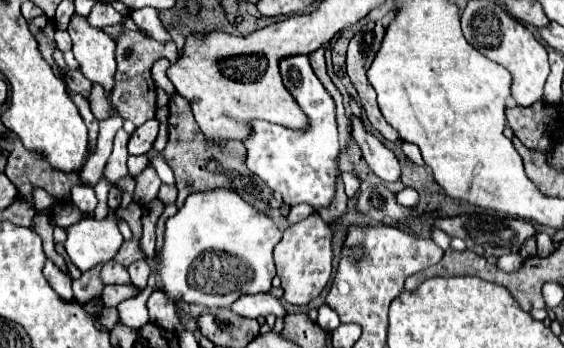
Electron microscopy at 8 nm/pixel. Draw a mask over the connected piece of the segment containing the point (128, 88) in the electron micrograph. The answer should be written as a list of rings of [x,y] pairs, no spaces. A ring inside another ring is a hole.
[[[122,24],[106,26],[102,30],[116,42],[116,62],[118,62],[118,72],[122,74],[122,80],[116,80],[110,100],[124,120],[130,120],[136,126],[142,126],[144,122],[152,120],[156,114],[156,88],[154,88],[154,80],[150,76],[150,68],[158,58],[176,60],[178,58],[176,44],[174,42],[164,42],[164,44],[156,42],[152,38],[146,38],[140,32],[132,32],[128,28],[124,28]]]

